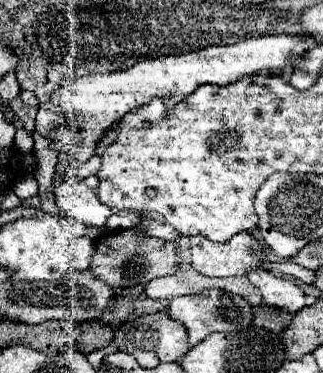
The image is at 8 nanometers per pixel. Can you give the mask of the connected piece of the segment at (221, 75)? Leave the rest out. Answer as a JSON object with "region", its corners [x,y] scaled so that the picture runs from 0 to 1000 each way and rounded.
{"region":[[[858,94],[858,99],[802,99],[765,105],[728,121],[647,121],[616,137],[560,142],[560,147],[505,147],[486,158],[449,158],[399,185],[356,190],[356,196],[288,196],[251,212],[195,217],[183,223],[176,255],[189,271],[189,292],[220,308],[257,308],[257,330],[245,346],[251,362],[251,399],[232,416],[238,432],[269,432],[294,416],[294,389],[319,367],[325,346],[362,330],[387,303],[418,287],[461,276],[474,260],[505,260],[517,282],[554,276],[567,260],[598,249],[616,228],[666,223],[703,228],[734,217],[752,201],[802,196],[814,185],[851,190],[882,180],[901,147],[938,147],[950,137],[950,110],[932,94]]]}

